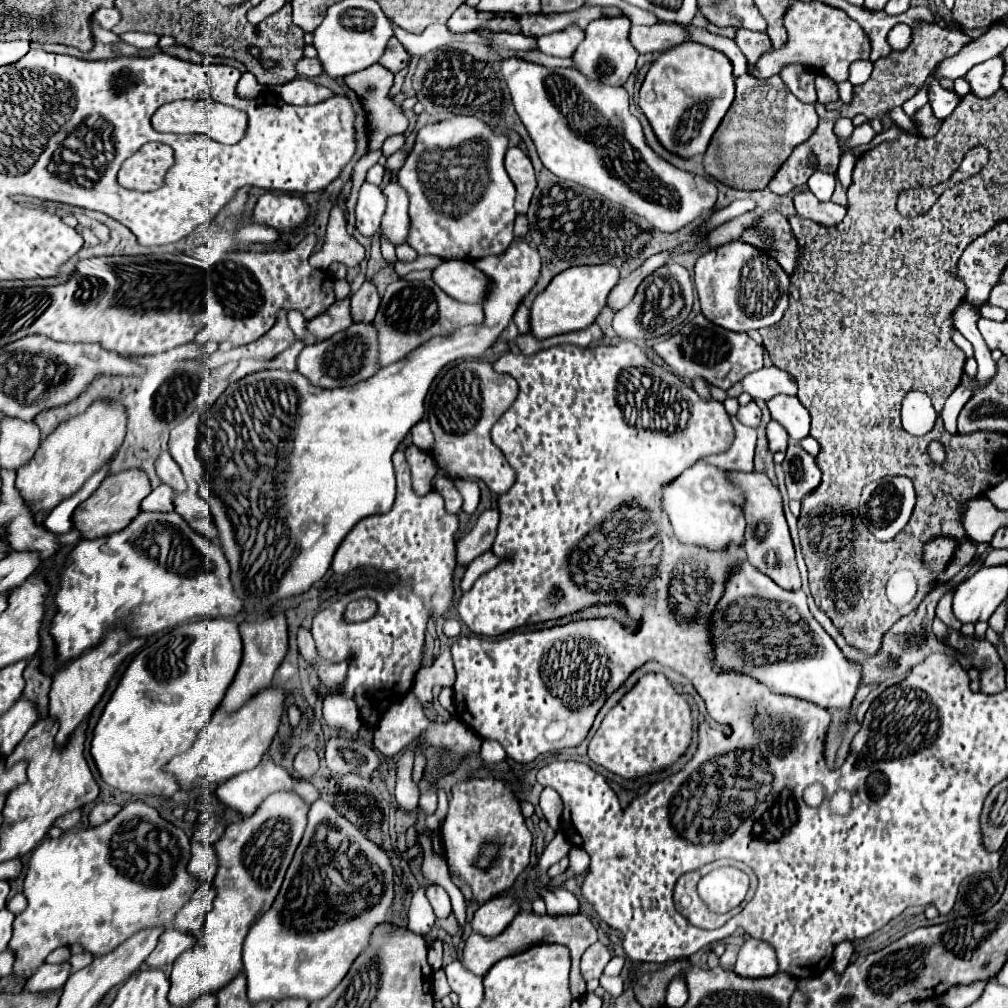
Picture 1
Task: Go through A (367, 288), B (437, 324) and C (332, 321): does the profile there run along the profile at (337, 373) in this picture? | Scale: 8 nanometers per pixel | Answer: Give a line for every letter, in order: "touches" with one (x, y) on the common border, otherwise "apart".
A: touches (363, 322)
B: touches (378, 344)
C: touches (334, 333)

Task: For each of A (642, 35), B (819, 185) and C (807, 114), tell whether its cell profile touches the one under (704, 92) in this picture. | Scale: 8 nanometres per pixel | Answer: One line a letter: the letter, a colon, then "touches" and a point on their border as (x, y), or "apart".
A: touches (675, 45)
B: apart
C: touches (723, 116)

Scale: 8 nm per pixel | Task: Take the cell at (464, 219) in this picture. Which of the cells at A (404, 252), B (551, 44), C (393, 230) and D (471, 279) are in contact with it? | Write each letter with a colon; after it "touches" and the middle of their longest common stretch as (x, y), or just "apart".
A: touches (412, 247)
B: apart
C: touches (408, 206)
D: touches (458, 259)

